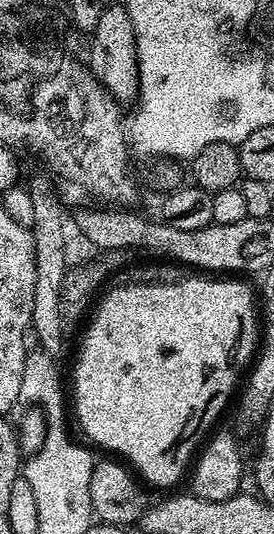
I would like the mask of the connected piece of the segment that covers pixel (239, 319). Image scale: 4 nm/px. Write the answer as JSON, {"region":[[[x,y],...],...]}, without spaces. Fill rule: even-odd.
{"region":[[[180,278],[173,284],[129,285],[119,288],[112,287],[110,290],[107,290],[109,292],[104,291],[101,299],[94,305],[89,319],[86,321],[85,329],[87,328],[87,333],[84,334],[83,341],[79,344],[79,357],[75,360],[75,416],[79,419],[79,424],[83,427],[84,434],[93,443],[100,444],[103,448],[108,448],[111,451],[108,453],[126,461],[148,485],[150,485],[149,483],[156,484],[159,488],[167,488],[170,484],[177,483],[182,476],[184,479],[201,441],[208,435],[207,427],[218,418],[219,411],[226,406],[227,399],[230,398],[231,391],[235,388],[235,383],[237,383],[237,388],[245,365],[252,359],[253,353],[256,351],[255,316],[257,320],[257,300],[253,292],[253,297],[251,297],[250,290],[239,281],[242,280],[239,278],[203,279],[207,280],[186,280],[186,278]]]}

